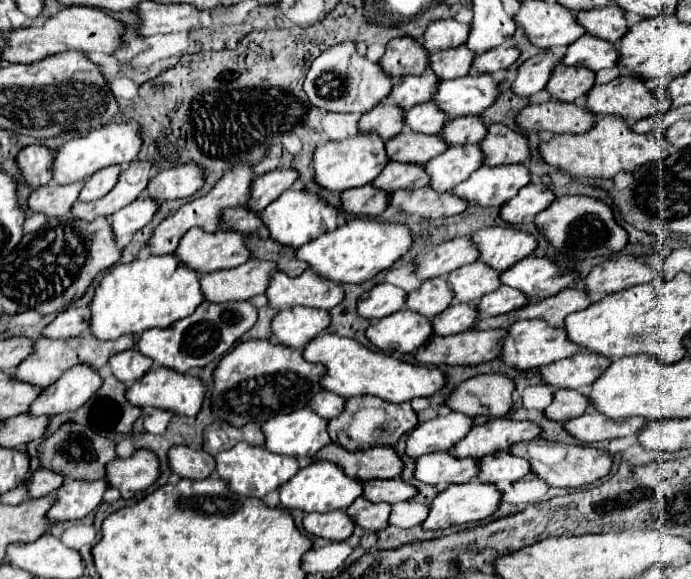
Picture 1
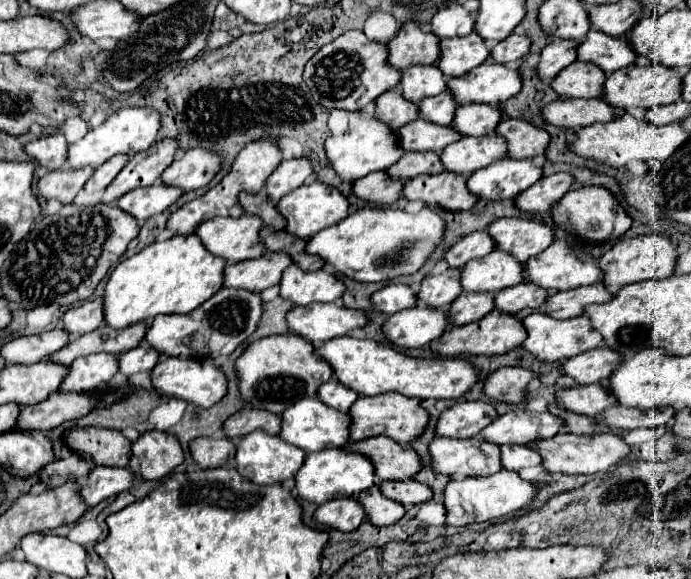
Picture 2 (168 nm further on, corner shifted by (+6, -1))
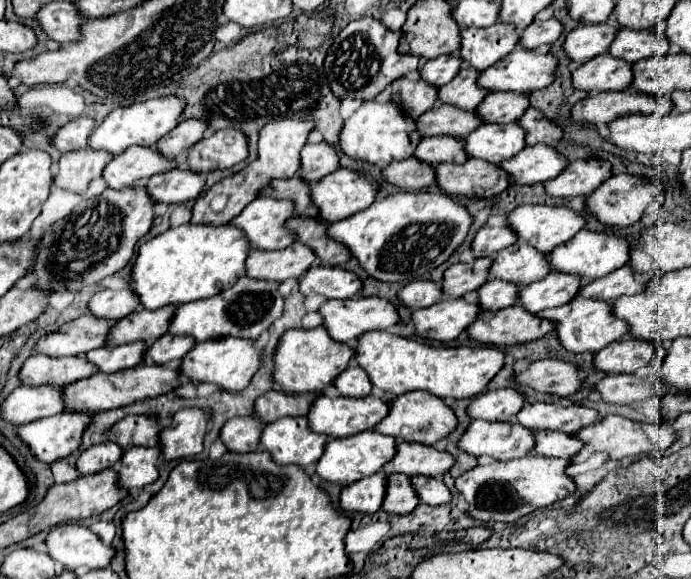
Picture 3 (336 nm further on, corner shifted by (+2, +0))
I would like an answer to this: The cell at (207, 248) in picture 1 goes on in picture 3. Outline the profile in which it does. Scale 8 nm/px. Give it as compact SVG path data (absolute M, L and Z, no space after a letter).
M256 197L230 223L246 231L254 249L276 251L276 249L284 249L296 241L296 233L286 229L286 221L292 215L294 215L292 201Z

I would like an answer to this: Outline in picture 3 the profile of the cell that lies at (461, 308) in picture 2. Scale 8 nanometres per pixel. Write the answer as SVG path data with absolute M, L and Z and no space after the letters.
M488 279L486 285L482 285L478 289L478 303L482 309L498 311L498 309L514 305L518 301L518 293L520 293L520 287L516 287L508 281Z

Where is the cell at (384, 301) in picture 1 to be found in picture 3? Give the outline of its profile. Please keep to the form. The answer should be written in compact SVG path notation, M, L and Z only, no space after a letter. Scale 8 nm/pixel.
M418 279L418 281L412 281L412 283L404 285L404 289L398 293L398 297L402 299L402 303L406 307L424 309L424 307L430 307L430 305L438 303L444 297L444 293L440 289L440 283Z

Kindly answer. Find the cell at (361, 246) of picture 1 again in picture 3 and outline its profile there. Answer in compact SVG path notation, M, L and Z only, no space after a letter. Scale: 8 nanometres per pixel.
M398 191L394 195L384 197L382 201L374 201L368 209L358 211L342 221L330 225L328 235L336 241L346 243L352 255L360 261L360 265L378 281L412 281L422 277L424 273L436 269L466 241L472 225L472 215L466 205L456 203L446 193L428 193L428 191Z

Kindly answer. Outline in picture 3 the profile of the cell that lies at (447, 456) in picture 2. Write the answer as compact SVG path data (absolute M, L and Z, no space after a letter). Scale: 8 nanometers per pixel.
M472 421L460 439L460 449L482 457L490 455L496 461L526 457L536 445L534 431L524 429L518 421Z

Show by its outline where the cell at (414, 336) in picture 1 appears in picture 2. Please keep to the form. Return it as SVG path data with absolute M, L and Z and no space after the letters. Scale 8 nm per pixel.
M412 306L408 310L400 310L388 316L382 324L384 336L400 350L422 348L424 344L430 344L434 338L442 336L446 328L446 312L426 306Z

